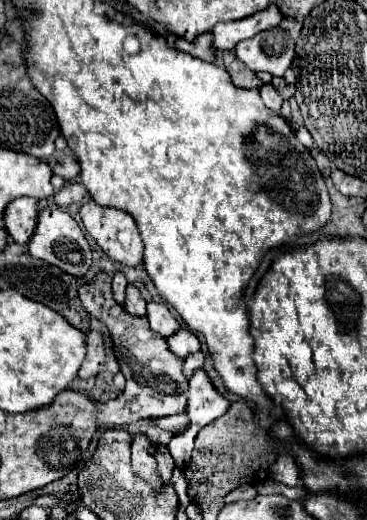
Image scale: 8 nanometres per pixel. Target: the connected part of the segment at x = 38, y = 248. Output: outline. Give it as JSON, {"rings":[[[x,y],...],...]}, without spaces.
{"rings":[[[45,207],[39,211],[35,235],[29,241],[29,253],[79,279],[83,279],[87,269],[91,267],[91,249],[89,249],[89,243],[83,235],[81,227],[65,209],[59,209],[59,207]]]}

